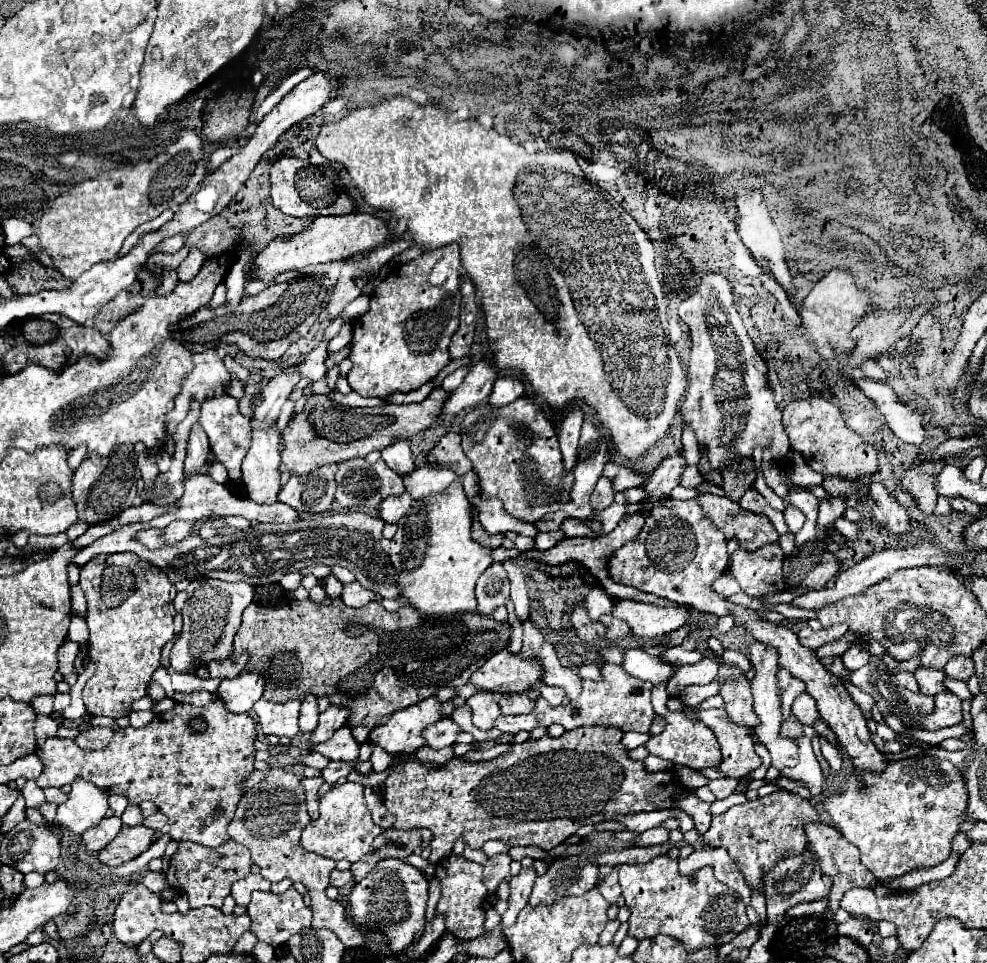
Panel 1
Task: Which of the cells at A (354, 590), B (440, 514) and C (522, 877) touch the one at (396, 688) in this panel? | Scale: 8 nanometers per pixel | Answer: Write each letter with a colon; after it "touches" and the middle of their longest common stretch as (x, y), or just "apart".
A: touches (354, 607)
B: touches (434, 616)
C: apart

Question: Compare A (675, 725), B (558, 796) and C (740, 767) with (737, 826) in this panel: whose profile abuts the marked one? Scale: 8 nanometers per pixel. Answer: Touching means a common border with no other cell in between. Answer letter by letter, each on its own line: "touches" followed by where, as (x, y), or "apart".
A: apart
B: touches (710, 825)
C: apart

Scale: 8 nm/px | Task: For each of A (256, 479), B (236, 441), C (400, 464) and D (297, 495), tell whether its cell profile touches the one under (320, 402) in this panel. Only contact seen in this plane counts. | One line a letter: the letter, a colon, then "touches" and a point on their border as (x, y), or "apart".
A: touches (279, 463)
B: apart
C: touches (395, 440)
D: touches (304, 474)

